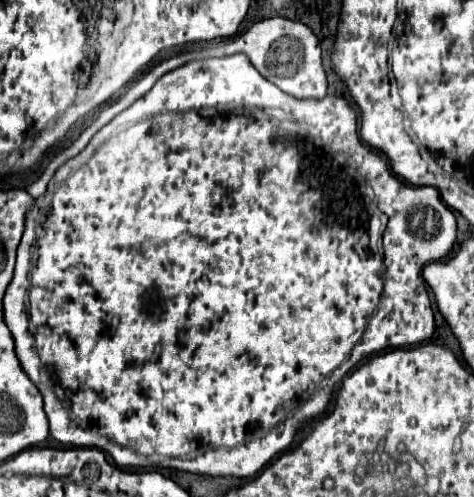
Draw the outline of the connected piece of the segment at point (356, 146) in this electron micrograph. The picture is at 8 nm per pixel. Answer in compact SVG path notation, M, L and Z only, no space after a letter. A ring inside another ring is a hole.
M234 54L226 58L194 60L162 76L162 80L158 80L158 84L146 96L142 96L142 100L136 100L126 112L118 114L94 135L86 147L56 171L46 193L42 198L34 198L32 208L26 212L26 230L18 246L14 278L8 284L4 296L4 322L8 324L16 340L16 354L20 366L40 390L44 398L44 410L50 420L50 434L60 444L74 446L74 448L98 448L102 452L108 452L118 466L162 464L168 468L194 472L194 474L252 478L272 458L280 456L292 446L296 434L302 430L302 424L306 420L318 418L328 410L332 392L338 382L330 382L330 392L322 392L320 398L308 398L308 396L312 396L322 386L322 382L334 374L334 368L338 368L342 360L348 362L346 370L350 372L360 364L360 360L372 356L374 352L382 352L386 348L414 346L418 342L426 342L432 338L436 324L430 308L430 296L420 272L428 262L444 260L452 252L456 242L456 218L452 210L440 200L436 188L428 188L428 186L414 188L402 182L398 176L390 172L386 156L360 142L356 130L356 112L348 106L344 98L326 96L322 100L294 100L294 96L286 96L284 92L278 92L274 84L262 80L262 74L250 64L248 56L242 54ZM218 104L234 104L238 106L238 112L236 110L180 112L180 110L198 110L204 106L218 106ZM278 114L282 114L284 120L278 120L276 118ZM358 172L366 178L366 182L374 190L376 204L380 204L380 210L388 216L388 226L382 236L383 262L386 271L384 278L380 280L376 278L378 274L374 272L374 270L382 270L380 266L382 256L378 254L380 218L368 210L368 196L366 190L362 190L362 182L358 182L360 176ZM46 197L52 198L44 212ZM308 344L310 344L310 356L302 360L302 346ZM40 364L42 364L42 376L46 378L46 384L50 388L44 386L40 380ZM192 364L196 364L194 366L198 368L196 372L192 372ZM302 402L308 402L308 414L304 414L304 418L290 416L298 406L302 406Z

